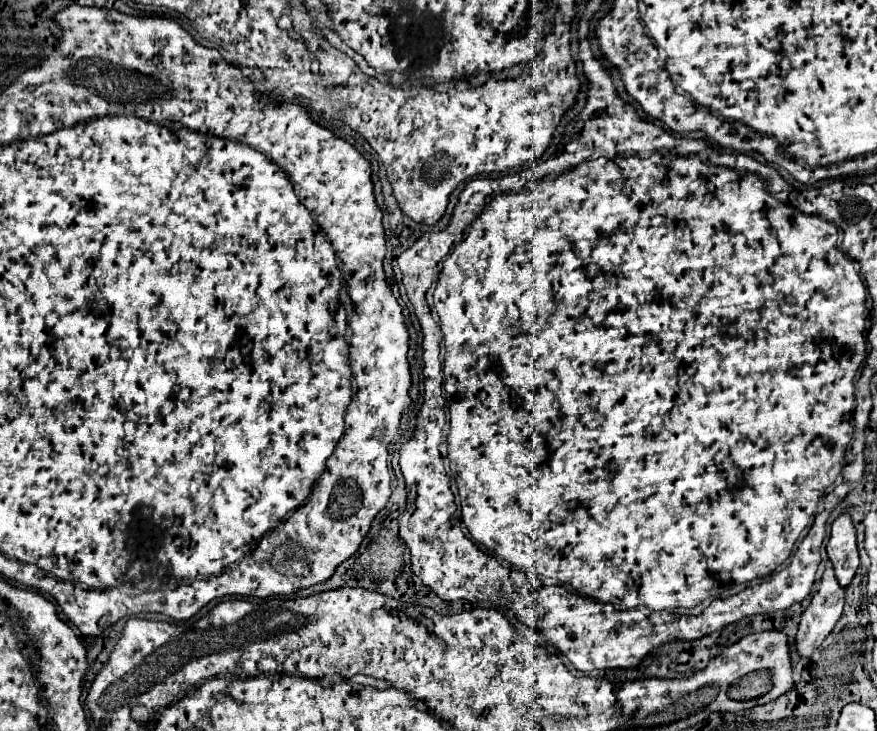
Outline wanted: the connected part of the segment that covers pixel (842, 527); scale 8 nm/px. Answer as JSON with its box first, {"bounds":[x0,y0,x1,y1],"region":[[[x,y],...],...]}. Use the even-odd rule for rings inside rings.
{"bounds":[826,514,860,588],"region":[[[842,514],[840,518],[834,520],[832,532],[830,532],[830,542],[826,546],[828,558],[834,566],[834,574],[840,582],[842,588],[846,588],[860,564],[858,558],[858,548],[856,548],[856,528],[850,520],[850,516]]]}

